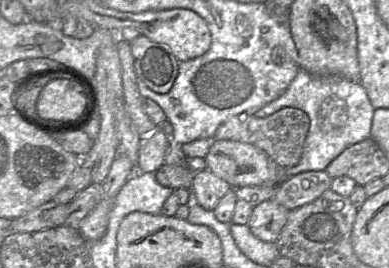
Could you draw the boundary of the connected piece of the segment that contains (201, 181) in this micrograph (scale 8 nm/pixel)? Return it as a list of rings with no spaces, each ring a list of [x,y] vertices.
[[[205,168],[195,173],[191,185],[191,191],[195,194],[199,205],[205,210],[212,211],[232,189],[227,181]]]

